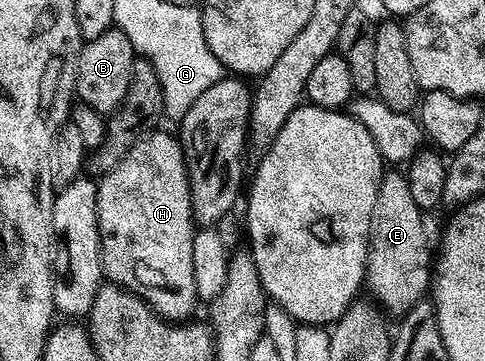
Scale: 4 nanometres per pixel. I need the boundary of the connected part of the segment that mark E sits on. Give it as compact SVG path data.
M384 172L377 191L377 203L373 203L371 246L367 252L365 281L369 289L371 285L376 293L374 296L388 310L396 309L399 315L422 300L426 294L423 292L426 289L428 292L433 281L433 253L431 257L431 245L427 242L427 225L423 217L424 210L413 203L406 176L402 172Z

